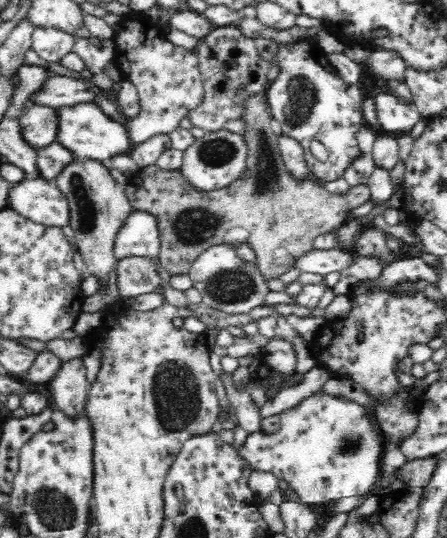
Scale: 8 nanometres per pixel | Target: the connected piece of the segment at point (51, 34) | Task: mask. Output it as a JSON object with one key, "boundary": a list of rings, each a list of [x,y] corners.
{"boundary":[[[36,27],[32,33],[31,49],[49,63],[57,63],[71,53],[77,36],[52,27]]]}

